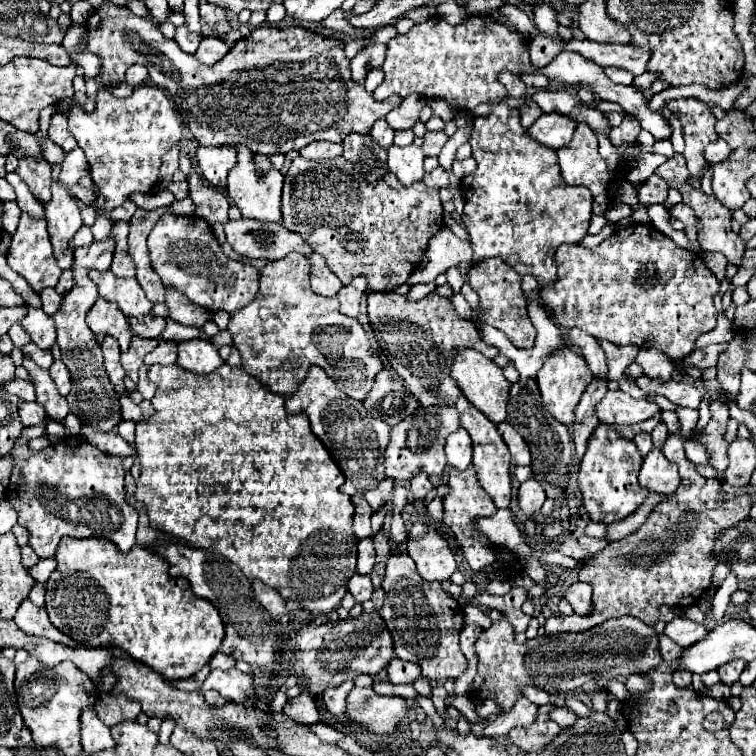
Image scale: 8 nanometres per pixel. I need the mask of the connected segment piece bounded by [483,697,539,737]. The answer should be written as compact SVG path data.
M521 697L515 701L515 705L501 713L493 723L489 723L485 729L483 729L483 735L487 737L499 737L499 735L507 735L513 727L523 727L523 725L531 725L537 717L537 705L531 703L529 699Z

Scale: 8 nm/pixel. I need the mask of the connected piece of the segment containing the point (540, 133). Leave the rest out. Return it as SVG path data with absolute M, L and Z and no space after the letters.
M547 113L547 115L541 115L527 129L527 133L543 145L551 149L559 149L571 141L575 127L577 127L577 121L571 117L565 117L559 113Z

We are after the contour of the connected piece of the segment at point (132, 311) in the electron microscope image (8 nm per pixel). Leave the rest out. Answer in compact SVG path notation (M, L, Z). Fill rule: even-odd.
M89 271L89 277L97 285L97 291L101 297L115 301L125 317L137 317L143 319L147 313L151 313L153 303L147 301L141 285L137 279L123 279L115 277L111 271Z

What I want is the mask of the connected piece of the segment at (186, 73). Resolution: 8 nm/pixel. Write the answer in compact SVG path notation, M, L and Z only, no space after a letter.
M105 3L103 7L99 7L97 11L93 11L93 13L89 15L89 19L87 19L87 29L89 29L89 51L95 53L95 55L103 61L103 77L99 77L99 79L101 79L101 85L103 85L103 87L115 87L115 85L119 85L119 83L125 81L125 71L127 71L131 65L135 65L135 63L145 65L145 67L149 69L151 81L153 81L155 85L159 85L159 87L163 87L163 89L169 91L169 95L173 97L173 101L175 101L175 105L177 105L177 109L179 109L179 113L181 113L181 117L183 117L183 123L189 127L191 135L195 137L195 141L197 141L199 145L245 145L245 147L249 147L253 153L259 153L259 155L267 155L267 157L271 157L271 155L275 155L275 153L285 155L285 153L289 153L291 149L303 149L303 147L305 147L307 143L311 143L311 141L323 139L323 141L331 141L331 143L341 143L343 137L349 135L349 133L363 133L363 135L365 135L365 133L371 131L371 125L373 125L379 117L385 117L391 109L399 107L399 103L401 103L401 97L398 95L391 95L391 97L387 97L387 99L383 99L383 101L377 101L377 99L373 97L373 93L367 93L367 91L363 89L363 85L359 85L359 83L353 81L353 77L351 77L351 67L349 67L347 57L345 57L345 53L343 53L343 49L345 49L343 41L335 41L335 39L331 39L331 37L325 37L325 35L321 35L321 33L315 33L315 31L311 31L311 29L305 29L305 27L299 27L299 25L293 25L293 23L287 25L287 27L275 27L275 25L261 25L261 27L255 27L255 29L251 31L249 37L237 41L235 47L227 53L227 57L223 57L223 61L219 61L219 63L215 63L215 65L203 65L201 61L197 61L195 55L181 51L181 47L179 47L173 39L163 37L163 33L159 31L159 27L157 27L153 21L147 21L147 19L141 19L141 17L133 15L127 7L115 7L115 5L111 5L111 3Z

